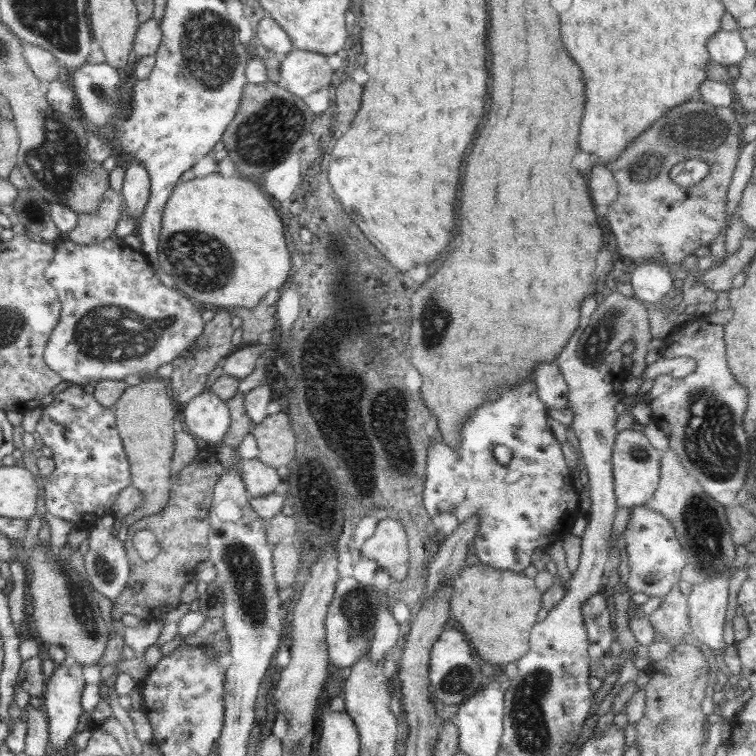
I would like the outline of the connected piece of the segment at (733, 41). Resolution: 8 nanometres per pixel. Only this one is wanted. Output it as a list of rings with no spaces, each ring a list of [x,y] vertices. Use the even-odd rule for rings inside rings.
[[[720,29],[706,43],[713,62],[724,66],[740,66],[745,60],[746,47],[738,30]]]

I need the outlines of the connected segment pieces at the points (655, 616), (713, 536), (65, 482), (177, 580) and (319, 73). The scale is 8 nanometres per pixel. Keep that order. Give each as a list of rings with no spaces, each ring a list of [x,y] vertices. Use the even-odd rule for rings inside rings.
[[[678,584],[662,597],[662,604],[652,614],[646,616],[639,607],[633,606],[631,616],[637,620],[648,618],[657,634],[662,634],[664,641],[674,646],[682,644],[685,634],[691,632],[687,596],[680,592]]]
[[[666,448],[661,452],[659,463],[661,473],[658,488],[644,505],[661,512],[674,527],[676,540],[687,562],[682,569],[681,580],[696,585],[710,582],[718,574],[734,578],[738,570],[734,566],[736,546],[731,540],[725,507],[708,495],[700,483],[688,474],[674,450]]]
[[[74,384],[56,394],[53,401],[42,409],[35,432],[52,450],[51,458],[55,462],[54,471],[43,479],[45,506],[52,516],[89,531],[97,520],[113,515],[111,506],[118,494],[132,485],[129,460],[116,428],[117,418],[112,408],[102,406],[93,395],[84,391],[83,386]]]
[[[203,444],[201,449],[193,460],[188,463],[176,476],[172,476],[172,485],[170,491],[170,500],[168,504],[159,512],[147,517],[142,517],[134,524],[128,527],[124,547],[126,557],[130,564],[130,576],[127,587],[120,593],[117,601],[112,604],[112,620],[122,620],[124,614],[137,616],[143,620],[152,620],[153,618],[161,618],[164,613],[179,606],[180,592],[186,583],[195,579],[196,565],[209,558],[209,541],[210,523],[209,508],[213,503],[213,488],[218,479],[223,475],[225,467],[220,460],[217,459],[213,448],[209,448]],[[139,530],[151,530],[158,540],[161,552],[148,562],[144,562],[138,551],[134,548],[133,537],[135,532]]]
[[[294,48],[281,56],[280,86],[302,100],[312,92],[326,90],[333,74],[327,55]]]

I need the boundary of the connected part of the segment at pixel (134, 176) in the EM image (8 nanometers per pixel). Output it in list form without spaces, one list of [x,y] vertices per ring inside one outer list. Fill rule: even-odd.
[[[137,158],[130,161],[124,174],[121,193],[124,197],[125,209],[128,210],[128,215],[132,219],[139,222],[144,215],[144,207],[146,207],[150,196],[149,174]]]

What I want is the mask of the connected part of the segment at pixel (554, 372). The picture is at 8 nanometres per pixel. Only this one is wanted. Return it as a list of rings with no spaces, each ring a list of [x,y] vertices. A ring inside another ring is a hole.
[[[555,363],[538,364],[538,368],[534,370],[534,383],[540,400],[548,409],[567,408],[569,388]]]

